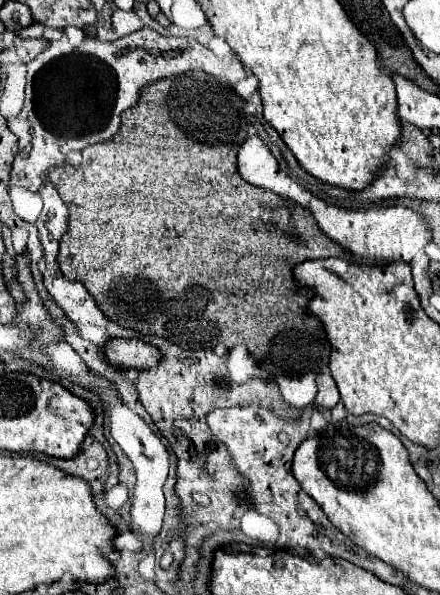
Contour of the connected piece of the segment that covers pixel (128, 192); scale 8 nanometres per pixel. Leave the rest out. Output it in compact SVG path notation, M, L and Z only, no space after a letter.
M193 71L177 77L167 77L159 79L153 85L145 87L141 91L141 99L137 107L131 107L129 111L123 113L121 117L121 129L119 133L105 141L105 143L95 143L83 149L83 161L77 167L63 165L51 169L49 177L53 185L57 187L61 199L71 211L69 217L69 229L61 239L61 249L59 249L59 267L65 277L69 279L79 279L87 287L87 291L95 297L99 309L107 319L115 321L121 327L133 329L141 339L149 337L165 337L175 341L177 345L183 345L185 349L213 349L219 343L227 349L233 349L237 343L245 345L249 353L259 361L263 369L269 371L271 377L287 373L287 375L303 375L311 371L321 371L327 369L329 365L329 355L331 355L331 345L327 341L327 335L323 331L323 325L317 317L313 317L307 311L307 303L311 301L311 291L299 287L293 277L293 267L305 259L319 259L319 257L335 257L335 253L343 253L349 261L353 261L351 251L343 249L339 243L331 241L317 225L315 217L311 215L309 209L303 209L295 201L289 201L281 195L269 193L267 189L253 187L237 171L237 151L239 145L247 139L247 129L249 129L249 119L245 117L245 101L235 95L233 91L227 91L225 85L221 85L215 77L203 73L203 71Z

